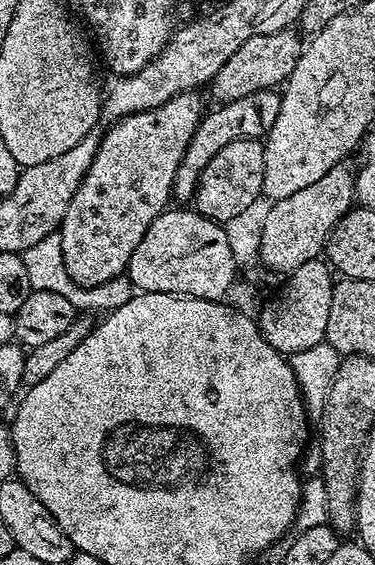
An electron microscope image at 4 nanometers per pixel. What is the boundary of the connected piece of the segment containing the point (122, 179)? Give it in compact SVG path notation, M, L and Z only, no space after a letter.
M193 91L179 93L175 97L171 97L171 101L159 105L155 109L147 109L146 111L140 111L134 115L123 117L118 123L112 124L112 126L106 130L109 132L104 132L104 134L101 135L101 144L95 153L95 161L91 161L91 169L87 169L87 177L83 177L79 189L75 189L75 197L71 197L71 205L67 205L67 213L63 217L59 228L65 268L70 277L81 287L103 285L103 281L111 281L117 275L126 274L129 262L131 261L131 253L135 253L135 248L139 246L139 241L143 241L143 233L147 233L151 221L155 221L155 217L162 215L170 206L171 200L173 199L175 173L183 161L183 153L187 153L187 147L191 141L191 137L195 137L197 126L201 124L203 106L201 107L201 99L197 95L200 94L194 93Z

